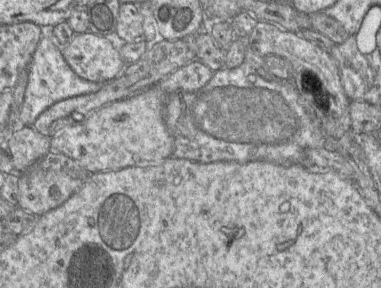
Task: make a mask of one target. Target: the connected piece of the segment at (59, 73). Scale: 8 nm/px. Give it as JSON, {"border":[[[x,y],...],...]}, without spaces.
{"border":[[[53,26],[41,28],[42,38],[29,64],[28,82],[19,112],[19,120],[23,126],[32,126],[38,116],[53,104],[75,96],[94,93],[104,85],[79,77],[65,61],[61,47],[53,39]]]}

